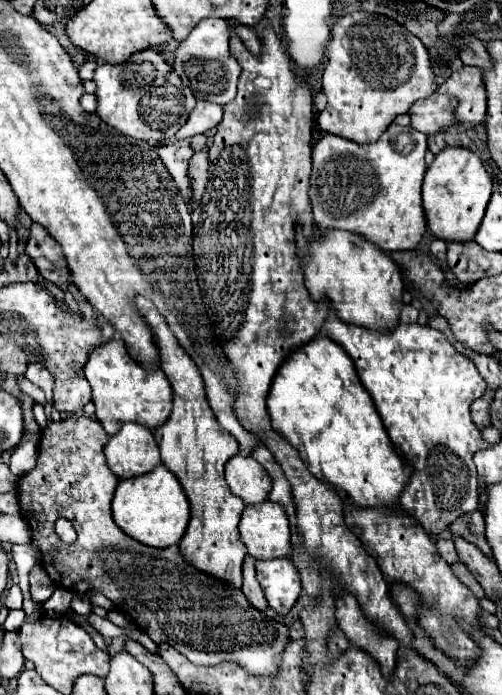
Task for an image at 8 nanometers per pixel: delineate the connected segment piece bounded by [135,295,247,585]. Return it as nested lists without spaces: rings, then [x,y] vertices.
[[[141,295],[135,297],[135,303],[143,319],[149,323],[159,349],[161,369],[167,375],[175,395],[169,419],[159,425],[159,429],[155,429],[155,441],[161,449],[161,461],[177,475],[191,505],[191,521],[187,533],[179,541],[179,547],[183,549],[183,557],[187,557],[187,561],[191,561],[197,569],[203,569],[213,577],[223,577],[233,585],[241,585],[241,565],[247,549],[245,543],[239,539],[237,525],[245,503],[241,497],[231,493],[223,475],[225,463],[239,453],[239,443],[215,419],[205,395],[201,373],[187,351],[179,345],[177,337],[171,333],[165,317],[149,299]]]

